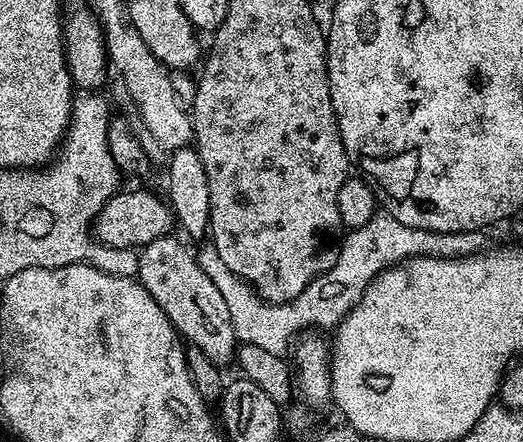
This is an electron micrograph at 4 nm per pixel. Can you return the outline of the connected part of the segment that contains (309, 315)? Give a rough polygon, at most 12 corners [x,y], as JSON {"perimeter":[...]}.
{"perimeter":[[380,210],[330,270],[268,304],[199,249],[240,344],[284,356],[335,329],[380,272],[411,256],[470,256],[485,233],[431,232]]}

